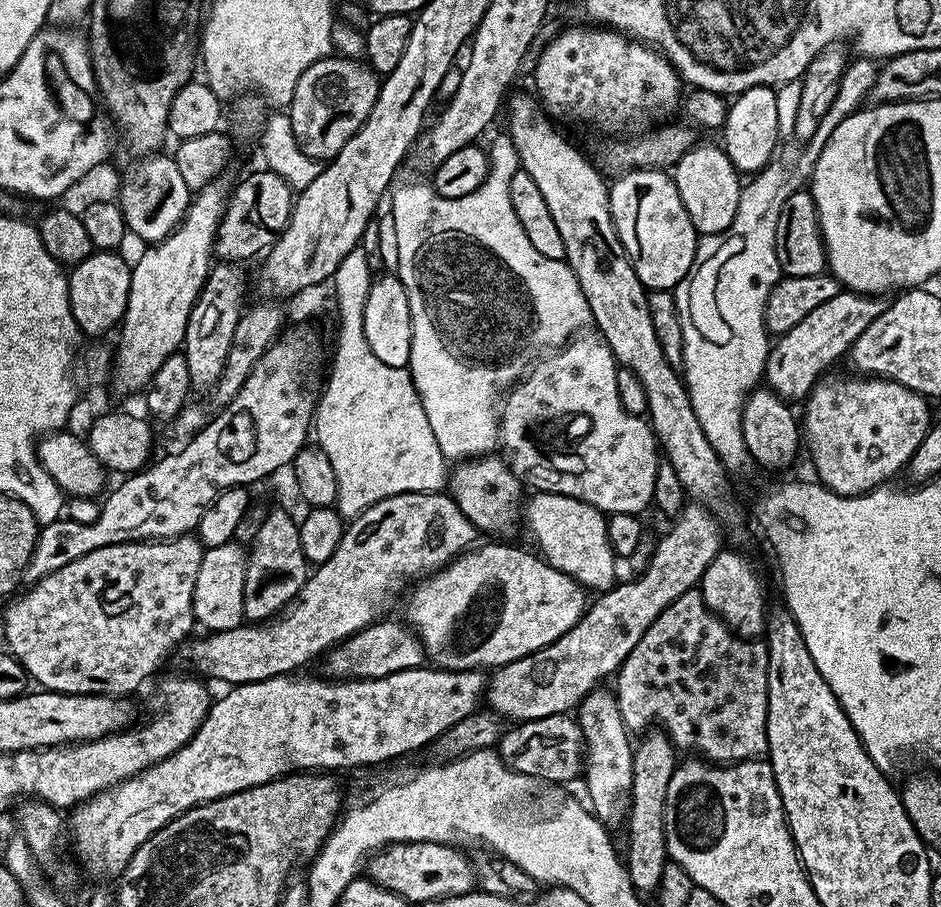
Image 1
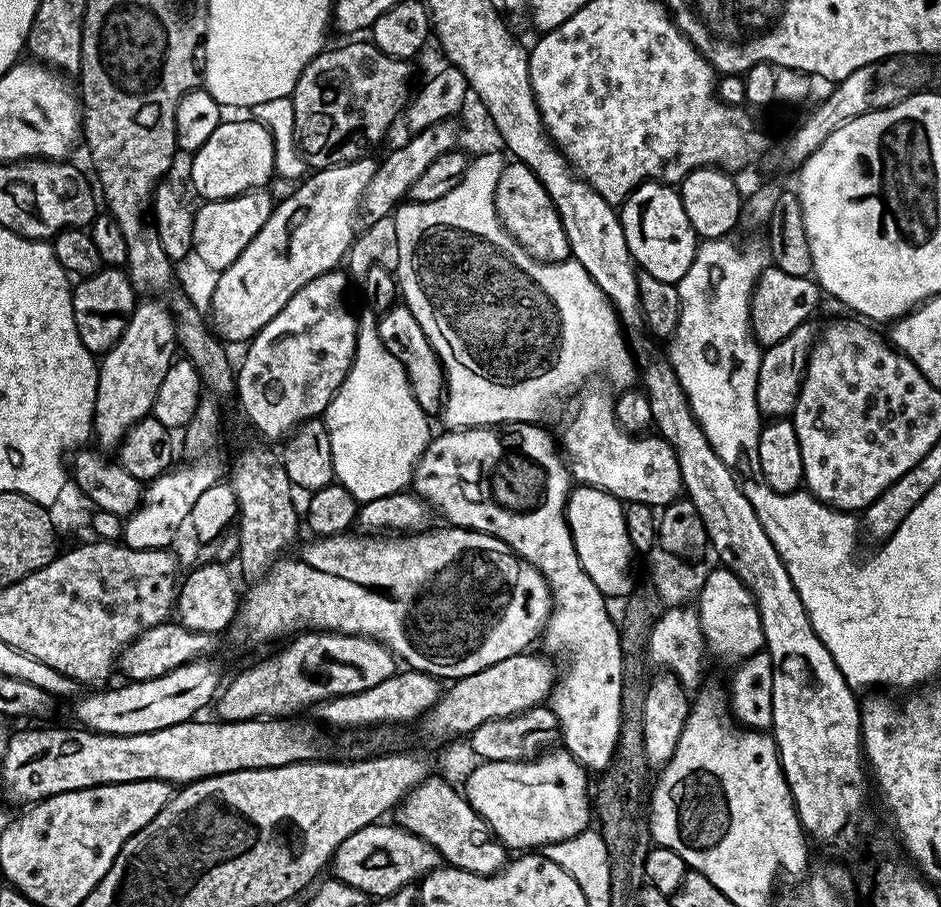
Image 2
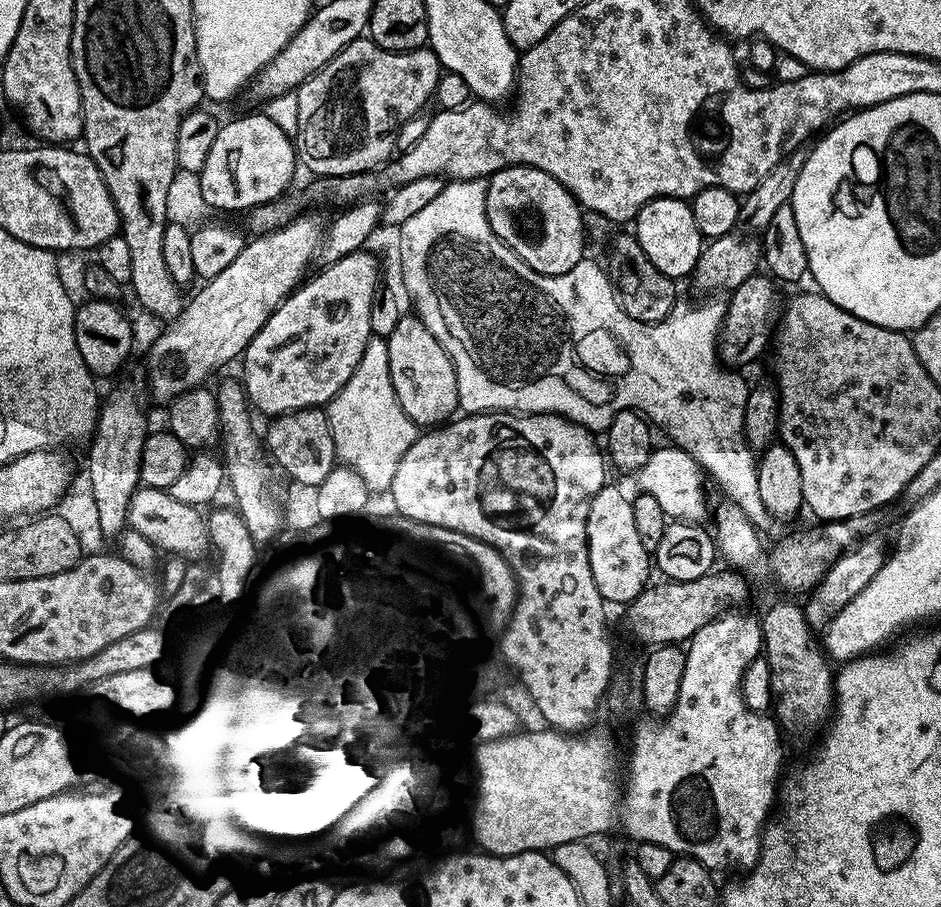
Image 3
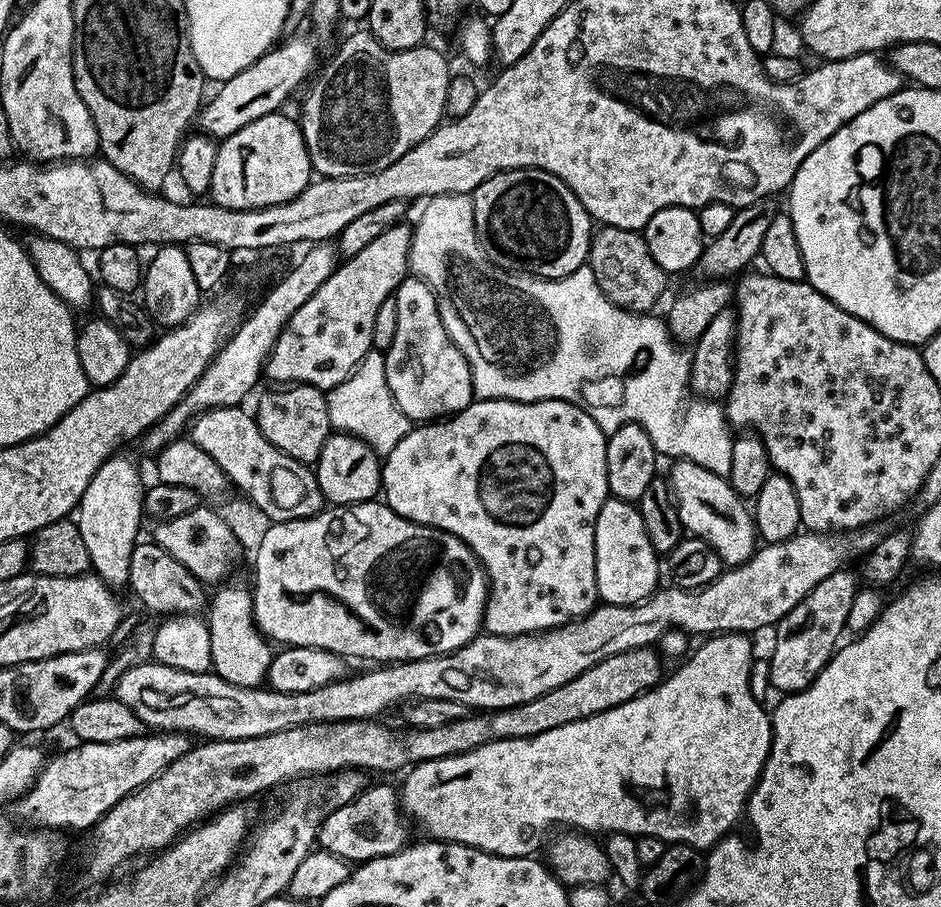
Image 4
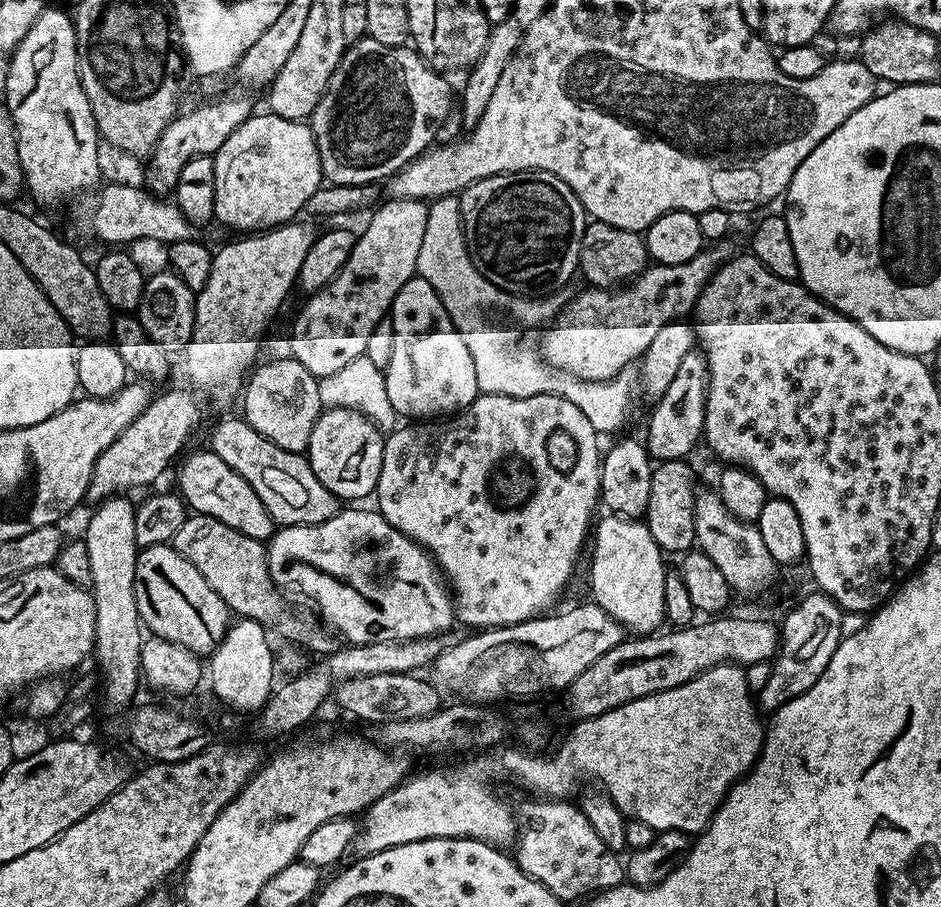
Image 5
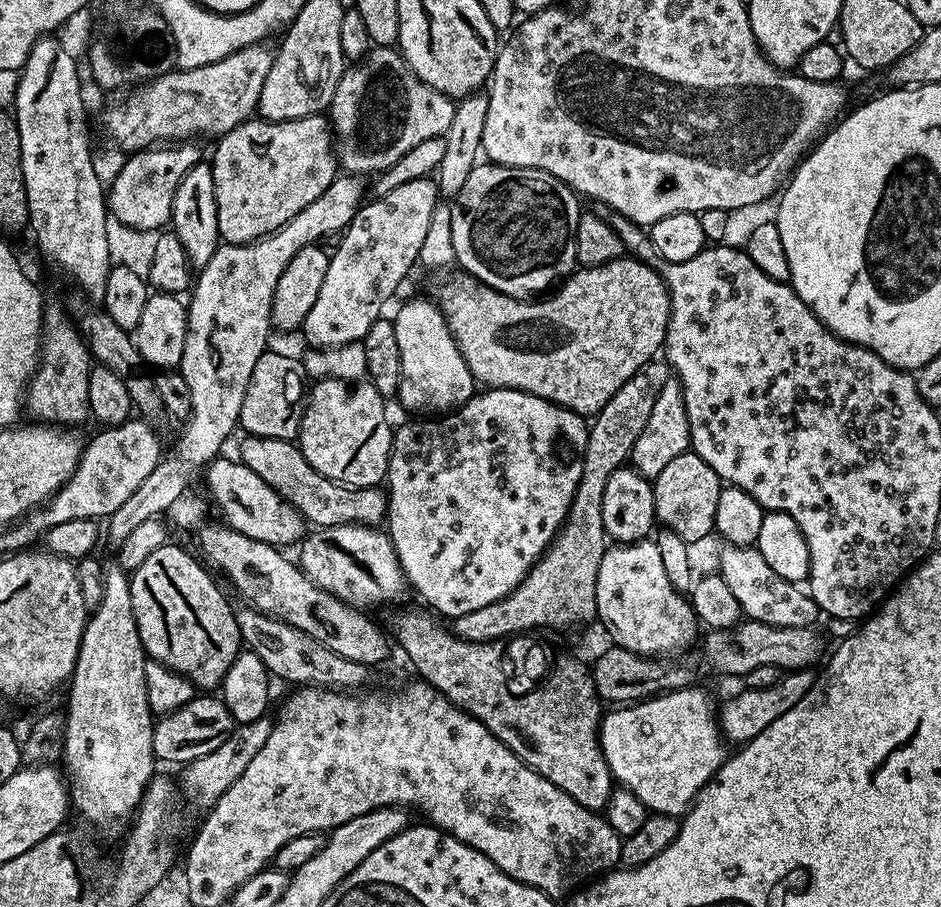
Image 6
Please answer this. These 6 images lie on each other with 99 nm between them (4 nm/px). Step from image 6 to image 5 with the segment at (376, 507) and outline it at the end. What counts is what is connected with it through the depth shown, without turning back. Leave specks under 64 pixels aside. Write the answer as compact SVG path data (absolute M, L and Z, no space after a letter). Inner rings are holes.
M242 418L222 421L212 432L210 448L222 458L222 462L226 462L226 466L230 466L230 470L242 474L242 478L254 486L254 494L262 498L262 506L266 506L277 525L321 524L341 511L340 497L318 482L318 474L314 474L301 453L274 446L274 442L262 438L262 434Z

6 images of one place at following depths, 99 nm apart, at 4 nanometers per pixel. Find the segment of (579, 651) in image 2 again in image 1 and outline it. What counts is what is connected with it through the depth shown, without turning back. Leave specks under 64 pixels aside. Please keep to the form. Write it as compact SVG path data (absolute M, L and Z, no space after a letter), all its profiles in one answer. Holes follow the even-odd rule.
M484 454L479 458L468 458L457 463L450 472L450 495L456 505L470 518L470 522L481 533L504 532L512 528L522 516L522 496L520 500L520 484L522 480L503 459ZM597 688L580 703L578 723L584 735L586 763L582 769L582 781L588 787L588 796L592 799L590 811L605 826L613 826L612 824L625 823L631 804L634 744L633 741L628 741L630 733L622 722L615 695L609 689L607 692L606 688Z

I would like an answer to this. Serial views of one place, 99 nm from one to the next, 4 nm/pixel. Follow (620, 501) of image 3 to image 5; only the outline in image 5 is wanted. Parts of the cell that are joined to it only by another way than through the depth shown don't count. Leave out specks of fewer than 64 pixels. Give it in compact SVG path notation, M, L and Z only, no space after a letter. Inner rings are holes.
M615 514L605 517L594 528L596 545L592 548L591 599L629 633L655 633L665 623L665 553L654 542L647 523L636 518L621 518Z

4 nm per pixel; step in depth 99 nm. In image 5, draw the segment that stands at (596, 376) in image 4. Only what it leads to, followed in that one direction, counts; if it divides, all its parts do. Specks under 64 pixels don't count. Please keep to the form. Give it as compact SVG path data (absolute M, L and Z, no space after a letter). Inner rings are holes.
M455 195L441 196L428 204L426 235L422 237L422 250L418 250L416 271L434 286L454 326L462 334L462 342L466 342L466 350L470 350L470 358L474 358L474 374L481 393L518 398L530 398L543 392L564 396L590 418L597 434L616 432L623 426L624 419L632 412L632 395L638 392L631 371L625 370L612 380L577 380L575 376L566 376L551 368L530 345L512 344L511 330L500 328L504 320L513 320L520 328L540 328L544 323L545 327L556 319L562 300L556 294L536 300L540 298L507 292L487 280L468 257L464 228L460 224L460 201Z

